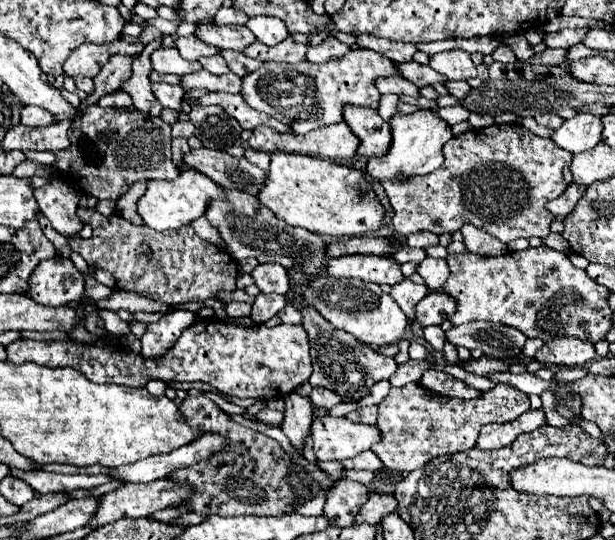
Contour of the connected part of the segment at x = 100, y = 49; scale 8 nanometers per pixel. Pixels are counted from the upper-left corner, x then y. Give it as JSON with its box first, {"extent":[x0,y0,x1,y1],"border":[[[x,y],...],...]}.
{"extent":[64,39,142,79],"border":[[[116,39],[116,41],[104,43],[104,45],[84,43],[64,63],[64,73],[66,75],[84,75],[84,77],[92,79],[100,73],[102,65],[112,55],[116,55],[116,53],[120,53],[120,55],[138,55],[140,51],[142,51],[140,43],[128,43],[124,39]]]}

